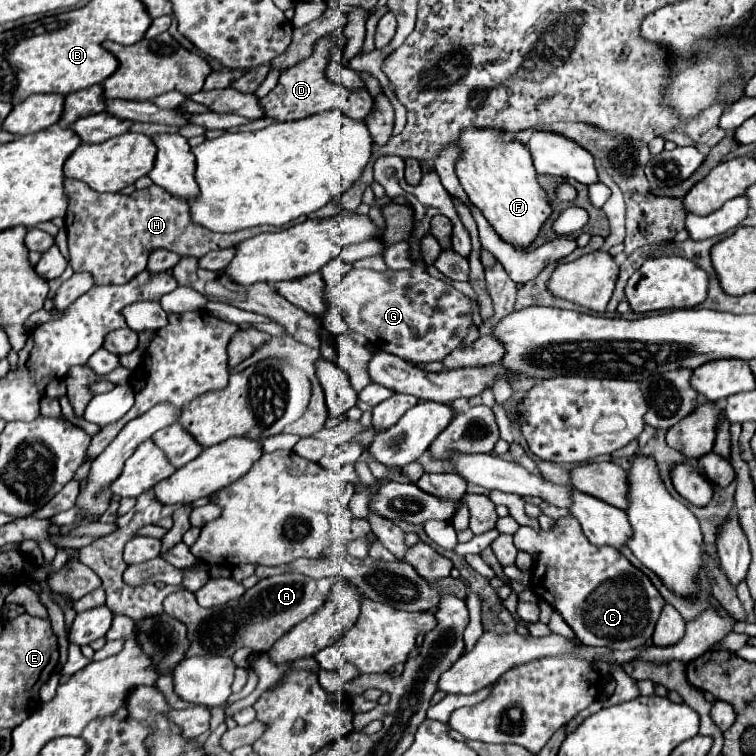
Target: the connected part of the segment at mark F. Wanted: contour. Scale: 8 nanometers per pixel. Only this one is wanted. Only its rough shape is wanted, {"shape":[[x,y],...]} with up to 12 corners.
{"shape":[[466,127],[456,175],[516,249],[550,217],[532,155],[496,127]]}

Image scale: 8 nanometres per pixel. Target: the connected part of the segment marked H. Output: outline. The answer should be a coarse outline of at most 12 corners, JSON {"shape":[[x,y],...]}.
{"shape":[[66,179],[70,265],[122,285],[156,247],[180,257],[264,231],[206,231],[150,185],[126,197]]}

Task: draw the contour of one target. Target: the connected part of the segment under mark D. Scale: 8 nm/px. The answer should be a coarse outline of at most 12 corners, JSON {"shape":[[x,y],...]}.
{"shape":[[322,35],[310,57],[288,67],[262,99],[278,121],[340,109],[362,119],[372,109],[366,87],[328,81],[334,47],[346,37]]}

